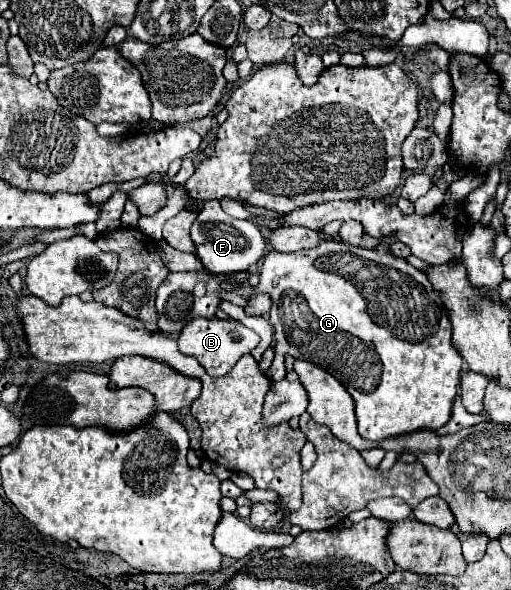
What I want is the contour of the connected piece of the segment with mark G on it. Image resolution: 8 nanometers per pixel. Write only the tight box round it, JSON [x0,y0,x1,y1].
[232,239,463,443]

